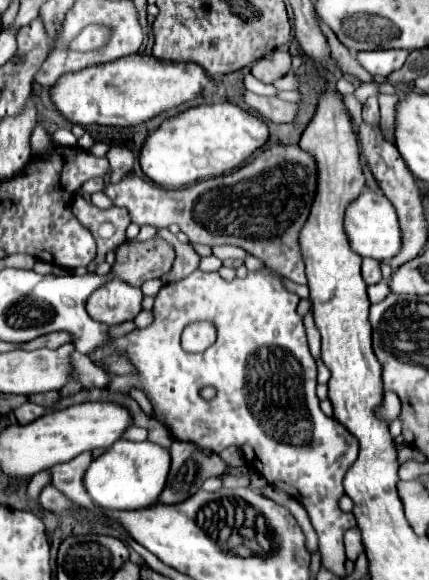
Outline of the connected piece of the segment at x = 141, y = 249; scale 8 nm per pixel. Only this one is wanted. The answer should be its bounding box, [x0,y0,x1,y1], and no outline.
[112,238,174,286]

